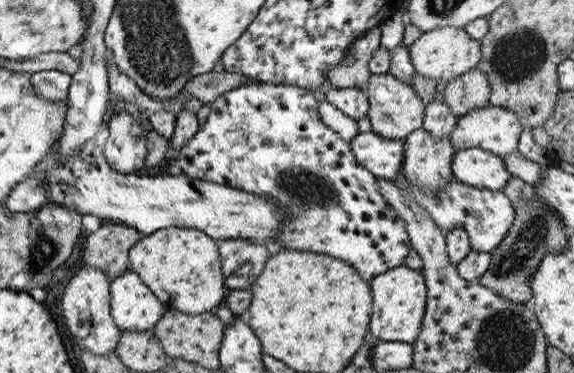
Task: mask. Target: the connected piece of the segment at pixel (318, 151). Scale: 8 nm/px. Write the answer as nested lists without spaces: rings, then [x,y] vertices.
[[[257,82],[255,84],[237,87],[235,90],[229,90],[229,92],[217,96],[209,106],[207,120],[203,122],[203,126],[197,130],[196,134],[193,134],[185,143],[185,146],[181,147],[178,157],[175,157],[171,161],[173,172],[183,174],[189,178],[197,177],[221,186],[244,190],[245,192],[277,201],[280,209],[284,212],[284,222],[279,227],[279,235],[275,237],[276,242],[271,242],[270,246],[267,247],[271,252],[277,252],[279,249],[300,250],[335,257],[352,266],[361,277],[361,280],[364,280],[366,283],[369,283],[377,274],[383,274],[386,270],[402,264],[411,249],[405,223],[402,222],[401,218],[383,200],[376,185],[376,179],[369,172],[366,172],[363,167],[357,165],[353,153],[348,149],[348,142],[343,141],[336,133],[333,133],[333,131],[327,129],[321,123],[321,120],[317,117],[317,106],[319,106],[319,103],[313,98],[313,92],[291,84]]]

